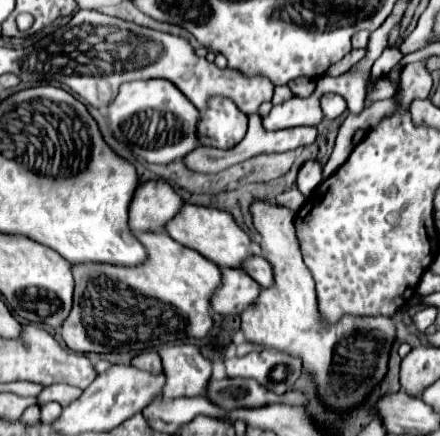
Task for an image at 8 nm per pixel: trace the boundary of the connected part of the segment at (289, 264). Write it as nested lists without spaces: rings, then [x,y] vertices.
[[[263,199],[253,201],[249,209],[253,225],[261,235],[265,259],[273,265],[273,285],[263,287],[253,305],[241,313],[241,331],[245,339],[289,355],[299,355],[305,373],[315,377],[319,397],[325,405],[335,411],[351,411],[363,403],[371,389],[385,377],[389,349],[395,339],[395,323],[389,317],[345,315],[339,323],[325,327],[317,311],[315,281],[297,247],[293,227],[295,213]]]

